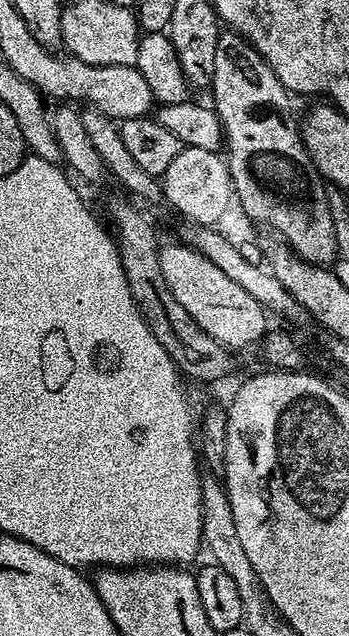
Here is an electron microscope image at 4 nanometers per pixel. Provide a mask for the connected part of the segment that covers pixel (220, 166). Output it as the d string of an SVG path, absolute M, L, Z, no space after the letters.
M181 146L178 157L170 161L170 169L166 169L162 176L163 198L166 203L173 207L180 215L188 218L187 222L192 225L211 227L219 224L219 219L228 211L228 206L233 206L234 192L232 178L228 172L227 162L217 152L210 149L194 149L193 147Z

